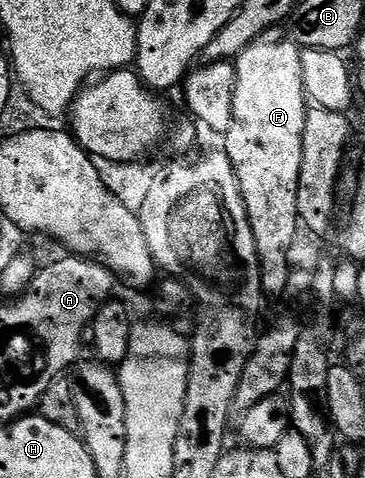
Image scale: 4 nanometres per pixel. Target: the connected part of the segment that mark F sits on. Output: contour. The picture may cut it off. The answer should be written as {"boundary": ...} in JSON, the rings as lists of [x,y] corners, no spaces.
{"boundary":[[[283,27],[263,30],[234,58],[235,91],[233,95],[233,119],[225,134],[227,158],[233,163],[241,195],[245,199],[245,211],[253,227],[253,239],[257,243],[261,287],[268,298],[288,292],[293,268],[289,261],[290,247],[300,236],[301,222],[297,211],[297,191],[301,179],[301,155],[305,119],[309,98],[301,79],[301,46]]]}

